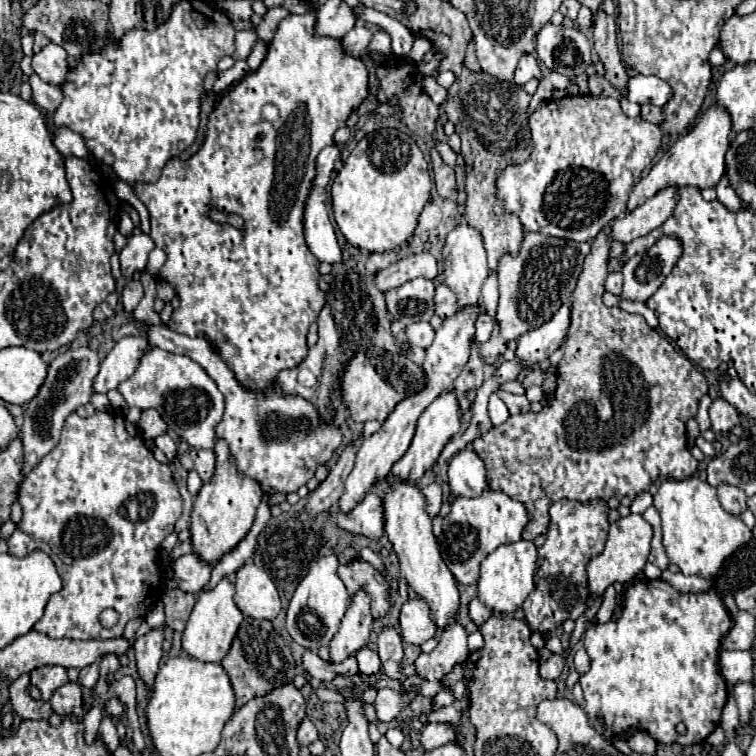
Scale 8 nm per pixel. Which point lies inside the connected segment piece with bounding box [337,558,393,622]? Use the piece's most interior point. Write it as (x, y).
(357, 574)

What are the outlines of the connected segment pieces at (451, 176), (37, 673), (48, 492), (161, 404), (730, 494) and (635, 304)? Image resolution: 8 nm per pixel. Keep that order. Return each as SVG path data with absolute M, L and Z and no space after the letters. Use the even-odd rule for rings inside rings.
M431 148L431 160L433 160L433 172L435 172L435 186L441 198L449 198L455 192L457 186L457 178L455 178L455 170L451 166L447 166L441 156L437 154L437 150Z
M41 666L35 668L31 674L31 684L39 688L41 698L47 702L51 698L51 694L63 686L67 682L67 670L59 668L59 666Z
M107 410L95 412L91 418L81 418L81 416L77 416L77 412L69 414L67 420L65 420L65 428L63 428L63 432L61 432L59 444L25 476L25 482L23 482L21 488L19 488L19 502L21 502L23 513L19 524L21 524L21 530L23 530L25 534L29 534L29 536L25 536L25 534L19 532L19 530L15 530L15 532L11 534L11 538L7 540L9 552L15 554L15 556L25 556L25 554L31 552L31 550L43 548L43 546L35 544L35 540L33 540L31 536L38 540L43 540L45 544L49 544L49 548L51 548L53 552L51 552L49 548L43 548L43 550L49 552L49 556L53 558L53 562L55 562L55 566L57 566L57 572L59 572L61 578L63 578L63 590L51 596L51 600L49 600L49 604L47 604L47 608L45 608L43 618L33 626L33 630L43 632L43 634L47 634L49 638L111 640L111 638L123 636L123 628L125 628L125 624L127 624L129 620L139 618L139 616L145 616L147 608L151 606L151 604L147 604L147 600L151 600L153 594L155 594L155 600L157 600L157 596L159 596L159 592L161 592L161 574L159 574L159 564L157 564L157 544L159 544L165 536L169 536L169 534L173 532L173 524L175 524L175 520L181 516L181 510L183 510L183 498L181 498L179 488L177 488L177 484L175 484L175 480L173 480L173 472L171 472L169 464L161 464L161 462L155 460L153 452L145 446L145 442L143 442L143 438L141 438L141 434L139 434L139 430L137 430L135 424L131 424L123 414L115 414L113 410L109 410L109 412L107 412ZM105 608L113 608L113 610L119 614L119 622L117 622L111 630L107 630L107 628L103 628L103 626L99 624L99 614L101 614Z
M153 348L141 358L135 374L129 380L121 382L117 390L129 406L137 406L141 410L155 408L163 416L167 426L177 436L187 440L191 448L213 450L215 426L223 416L225 400L211 376L191 358Z
M719 484L717 486L717 496L719 496L721 506L735 516L745 508L747 496L745 496L745 492L741 492L741 488L733 488L731 484Z
M621 296L621 298L619 298L619 308L623 308L625 312L641 314L641 316L647 320L647 324L649 324L651 328L657 328L657 316L655 316L653 310L647 308L645 302L641 302L641 300L625 300L625 298Z

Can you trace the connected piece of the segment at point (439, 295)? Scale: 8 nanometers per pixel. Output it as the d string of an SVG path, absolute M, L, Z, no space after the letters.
M439 284L435 288L435 314L445 320L455 312L457 312L457 296L453 296L453 290L447 284Z

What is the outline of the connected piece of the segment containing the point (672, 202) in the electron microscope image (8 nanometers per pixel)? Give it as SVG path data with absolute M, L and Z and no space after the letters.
M677 186L663 188L635 212L625 214L623 218L615 218L611 222L613 238L629 244L631 240L659 228L673 214L673 208L677 206L677 192L679 192Z

